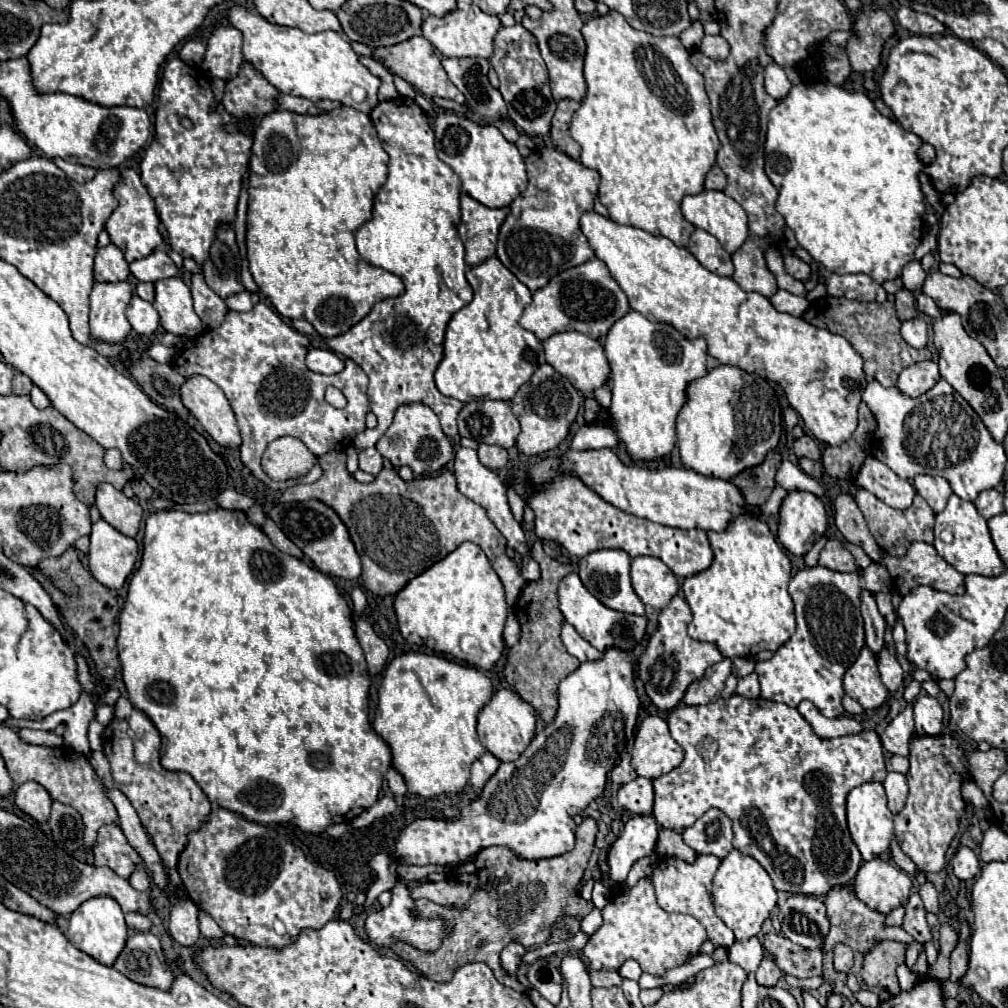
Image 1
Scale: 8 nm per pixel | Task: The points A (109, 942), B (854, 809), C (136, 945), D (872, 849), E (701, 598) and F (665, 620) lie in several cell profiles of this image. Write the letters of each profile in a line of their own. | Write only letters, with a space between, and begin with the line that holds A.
A
B D
C
E
F

